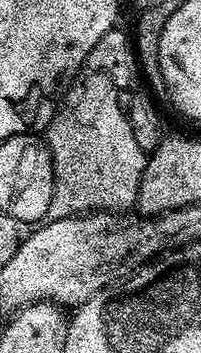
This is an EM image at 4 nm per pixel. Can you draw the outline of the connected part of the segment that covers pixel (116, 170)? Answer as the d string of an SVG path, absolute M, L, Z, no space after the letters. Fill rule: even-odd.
M85 71L65 90L43 141L53 164L53 190L45 211L48 220L80 217L83 213L119 213L137 203L147 155L135 143L129 114L119 103L119 90L107 75Z

